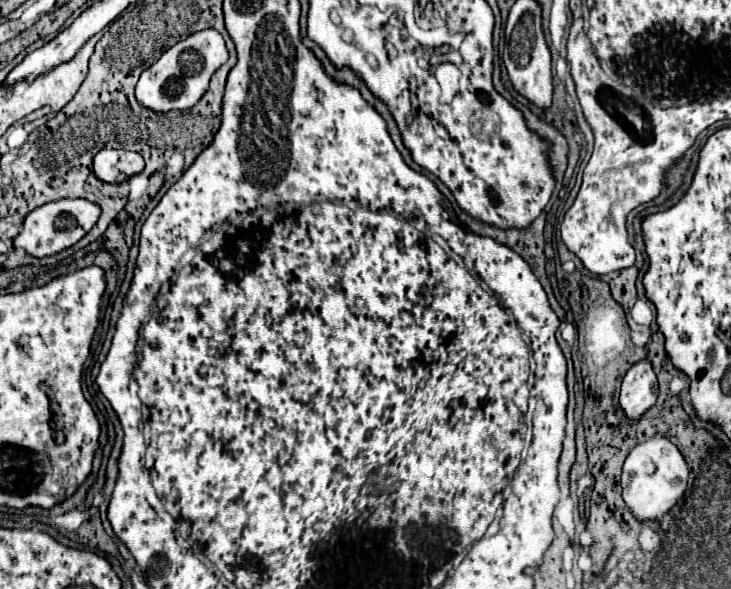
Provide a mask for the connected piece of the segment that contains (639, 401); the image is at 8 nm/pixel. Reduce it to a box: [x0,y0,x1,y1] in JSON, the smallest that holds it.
[620,359,658,419]

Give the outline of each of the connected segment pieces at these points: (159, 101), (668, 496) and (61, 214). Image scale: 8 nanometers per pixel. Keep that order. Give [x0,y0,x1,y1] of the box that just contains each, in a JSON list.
[[136,29,228,113],[622,437,688,521],[14,199,100,257]]

